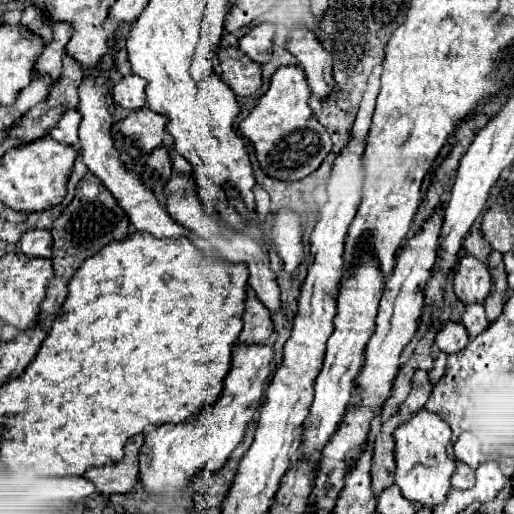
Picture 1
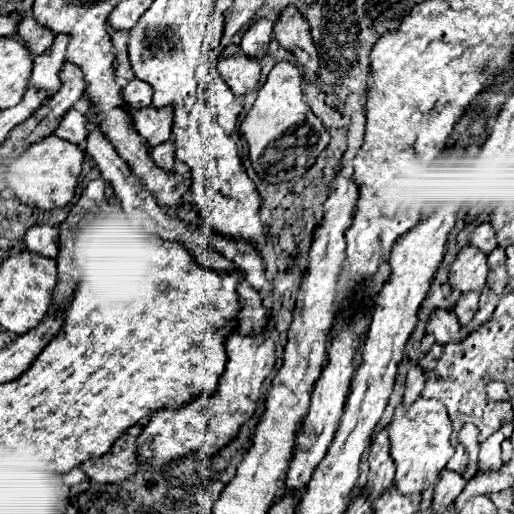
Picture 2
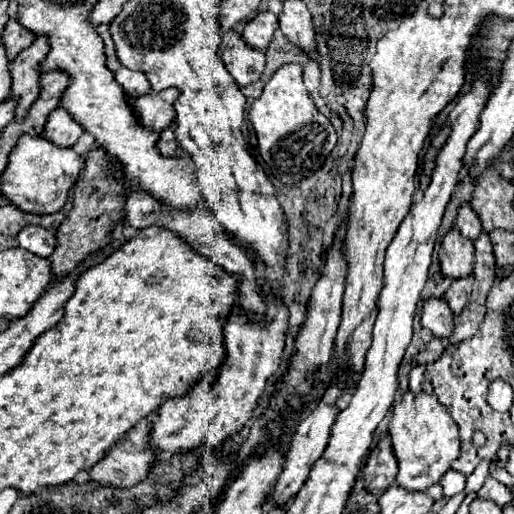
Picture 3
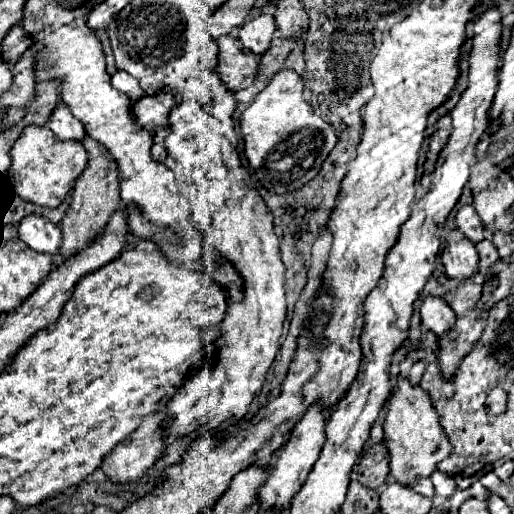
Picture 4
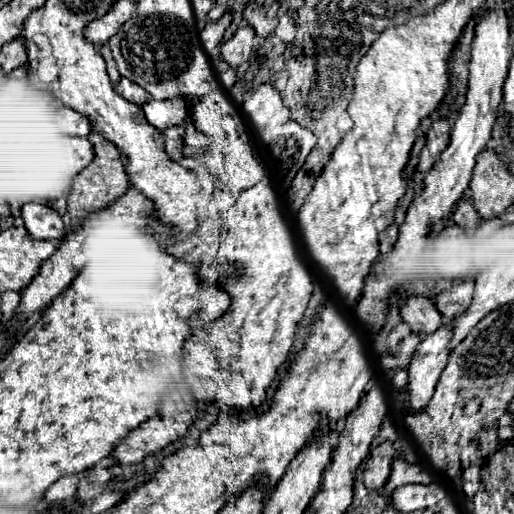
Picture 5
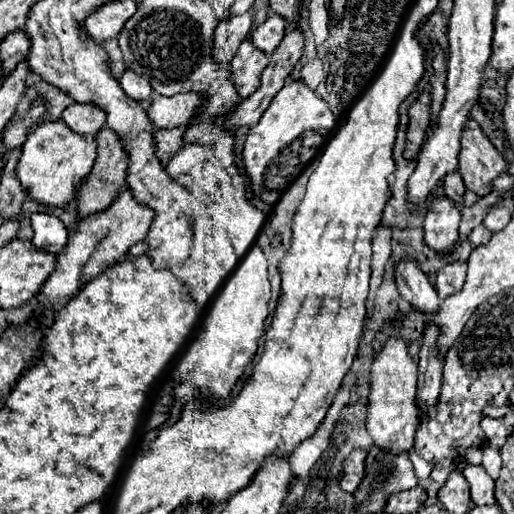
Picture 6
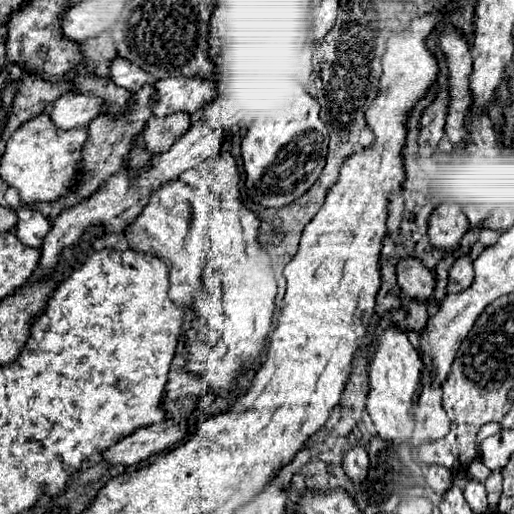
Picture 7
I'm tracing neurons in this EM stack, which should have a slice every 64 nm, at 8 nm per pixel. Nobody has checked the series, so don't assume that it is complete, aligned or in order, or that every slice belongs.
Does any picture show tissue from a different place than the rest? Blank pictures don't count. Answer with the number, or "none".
none

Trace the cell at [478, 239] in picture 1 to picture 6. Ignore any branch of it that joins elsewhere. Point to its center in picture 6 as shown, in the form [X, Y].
[454, 185]

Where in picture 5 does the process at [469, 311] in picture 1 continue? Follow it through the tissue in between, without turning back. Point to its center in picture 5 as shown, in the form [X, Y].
[454, 301]

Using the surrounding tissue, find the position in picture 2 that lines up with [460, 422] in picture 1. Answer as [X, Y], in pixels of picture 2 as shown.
[458, 412]

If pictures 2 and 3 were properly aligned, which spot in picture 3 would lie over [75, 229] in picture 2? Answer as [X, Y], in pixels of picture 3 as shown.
[70, 232]

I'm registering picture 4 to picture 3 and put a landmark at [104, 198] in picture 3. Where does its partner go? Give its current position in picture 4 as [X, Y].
[102, 198]

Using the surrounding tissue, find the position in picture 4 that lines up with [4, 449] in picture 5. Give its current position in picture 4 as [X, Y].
[8, 456]

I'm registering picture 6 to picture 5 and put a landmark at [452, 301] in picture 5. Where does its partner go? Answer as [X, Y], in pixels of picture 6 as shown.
[450, 288]

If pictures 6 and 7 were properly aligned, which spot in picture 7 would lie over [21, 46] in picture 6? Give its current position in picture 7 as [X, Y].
[6, 46]

